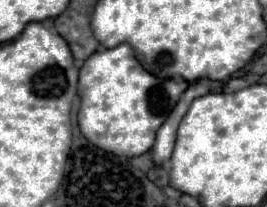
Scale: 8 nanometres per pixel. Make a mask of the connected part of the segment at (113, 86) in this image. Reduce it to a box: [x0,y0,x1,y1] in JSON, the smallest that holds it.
[77,44,189,156]

